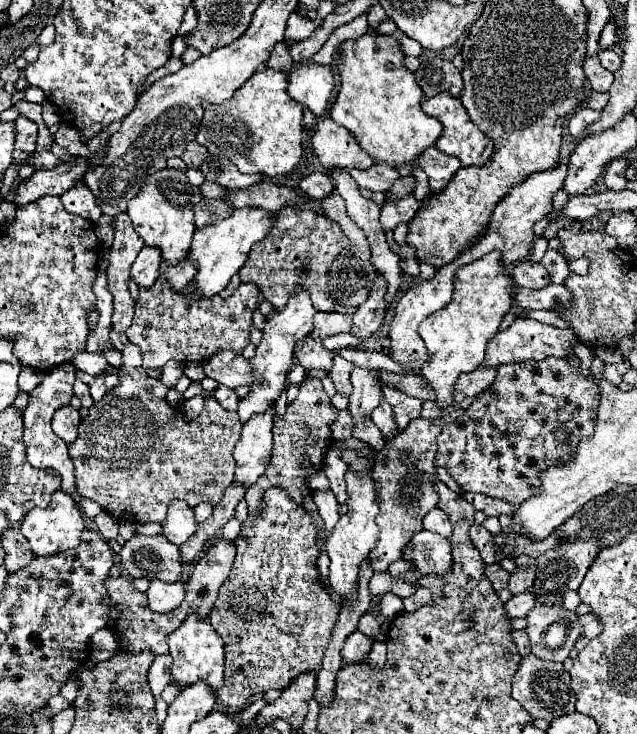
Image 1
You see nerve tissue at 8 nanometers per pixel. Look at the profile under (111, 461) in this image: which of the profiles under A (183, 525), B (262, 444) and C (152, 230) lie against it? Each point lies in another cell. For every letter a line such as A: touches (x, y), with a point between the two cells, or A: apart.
A: touches (171, 502)
B: touches (233, 450)
C: touches (134, 229)

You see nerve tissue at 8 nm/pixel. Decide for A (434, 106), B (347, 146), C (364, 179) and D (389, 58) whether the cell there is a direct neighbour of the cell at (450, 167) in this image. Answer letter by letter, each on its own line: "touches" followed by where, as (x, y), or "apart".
A: touches (449, 154)
B: apart
C: apart
D: touches (422, 152)

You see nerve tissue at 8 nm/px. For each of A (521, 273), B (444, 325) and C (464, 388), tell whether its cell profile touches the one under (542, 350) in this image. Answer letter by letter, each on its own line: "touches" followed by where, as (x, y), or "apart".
A: apart
B: touches (486, 347)
C: touches (489, 366)

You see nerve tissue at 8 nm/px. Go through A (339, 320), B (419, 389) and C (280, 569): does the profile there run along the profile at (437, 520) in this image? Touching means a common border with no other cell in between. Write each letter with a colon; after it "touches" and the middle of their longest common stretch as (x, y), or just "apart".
A: apart
B: apart
C: apart

